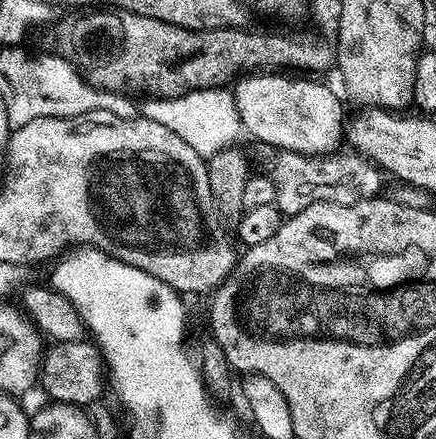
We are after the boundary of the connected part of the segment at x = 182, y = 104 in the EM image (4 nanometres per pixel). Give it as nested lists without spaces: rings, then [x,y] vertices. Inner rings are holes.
[[[209,87],[207,90],[188,91],[187,94],[175,98],[163,96],[151,97],[141,105],[144,118],[166,126],[171,133],[186,141],[187,145],[199,153],[201,158],[208,159],[217,152],[230,148],[242,132],[238,105],[232,92],[225,87]]]

